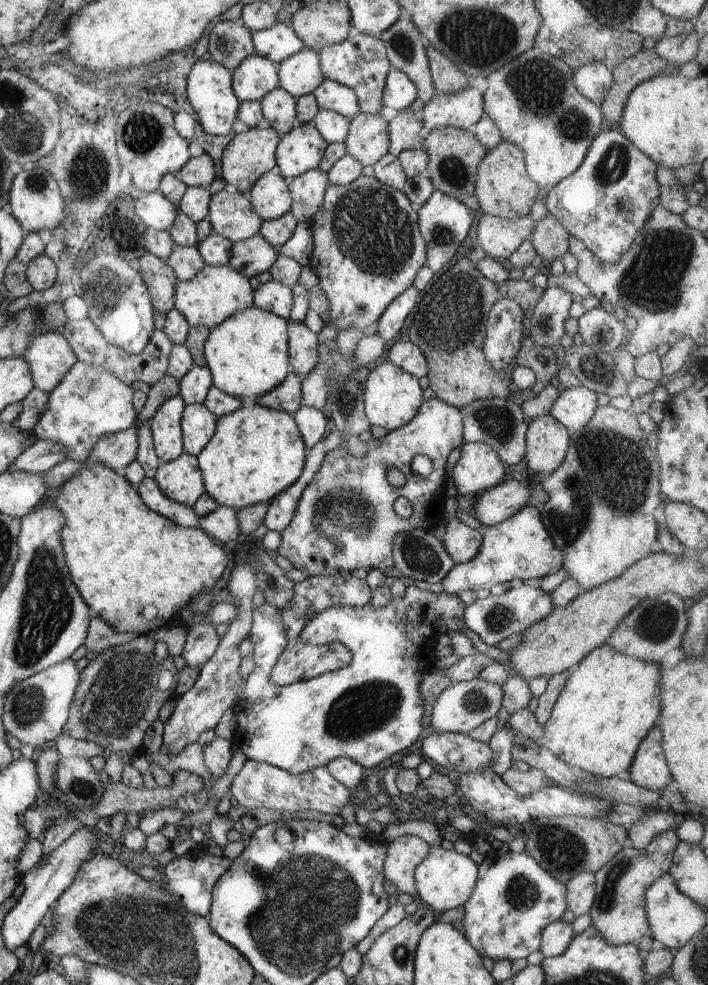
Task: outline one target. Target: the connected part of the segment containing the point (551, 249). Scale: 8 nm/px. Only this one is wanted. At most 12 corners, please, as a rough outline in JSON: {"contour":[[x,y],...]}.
{"contour":[[552,214],[535,226],[537,254],[551,262],[569,251],[571,237]]}

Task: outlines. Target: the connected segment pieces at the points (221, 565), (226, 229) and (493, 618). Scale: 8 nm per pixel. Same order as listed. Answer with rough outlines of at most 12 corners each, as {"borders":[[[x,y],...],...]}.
{"borders":[[[85,462],[52,501],[72,582],[116,632],[167,626],[222,545]],[[212,195],[205,219],[233,243],[263,223],[249,195]],[[523,584],[465,605],[466,627],[485,644],[548,616],[550,593]]]}

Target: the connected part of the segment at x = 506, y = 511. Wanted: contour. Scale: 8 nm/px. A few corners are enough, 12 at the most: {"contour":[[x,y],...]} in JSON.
{"contour":[[509,479],[482,491],[473,513],[484,527],[528,504],[530,485]]}

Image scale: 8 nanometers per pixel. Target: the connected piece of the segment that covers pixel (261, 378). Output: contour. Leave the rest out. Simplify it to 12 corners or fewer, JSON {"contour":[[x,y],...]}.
{"contour":[[251,306],[209,329],[216,388],[257,399],[294,373],[287,320]]}

